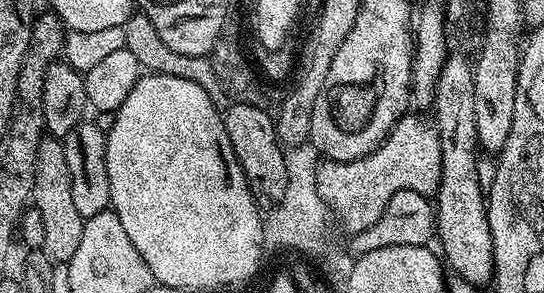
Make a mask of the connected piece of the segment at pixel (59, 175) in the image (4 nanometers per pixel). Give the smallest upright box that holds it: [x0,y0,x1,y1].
[31,137,84,264]

